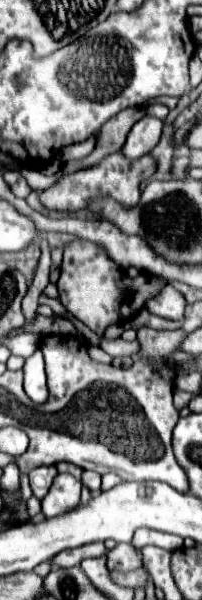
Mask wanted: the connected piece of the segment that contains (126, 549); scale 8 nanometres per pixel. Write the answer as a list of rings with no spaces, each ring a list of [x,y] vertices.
[[[117,544],[107,554],[107,568],[109,570],[135,570],[141,566],[141,558],[137,556],[137,550],[131,544]]]

